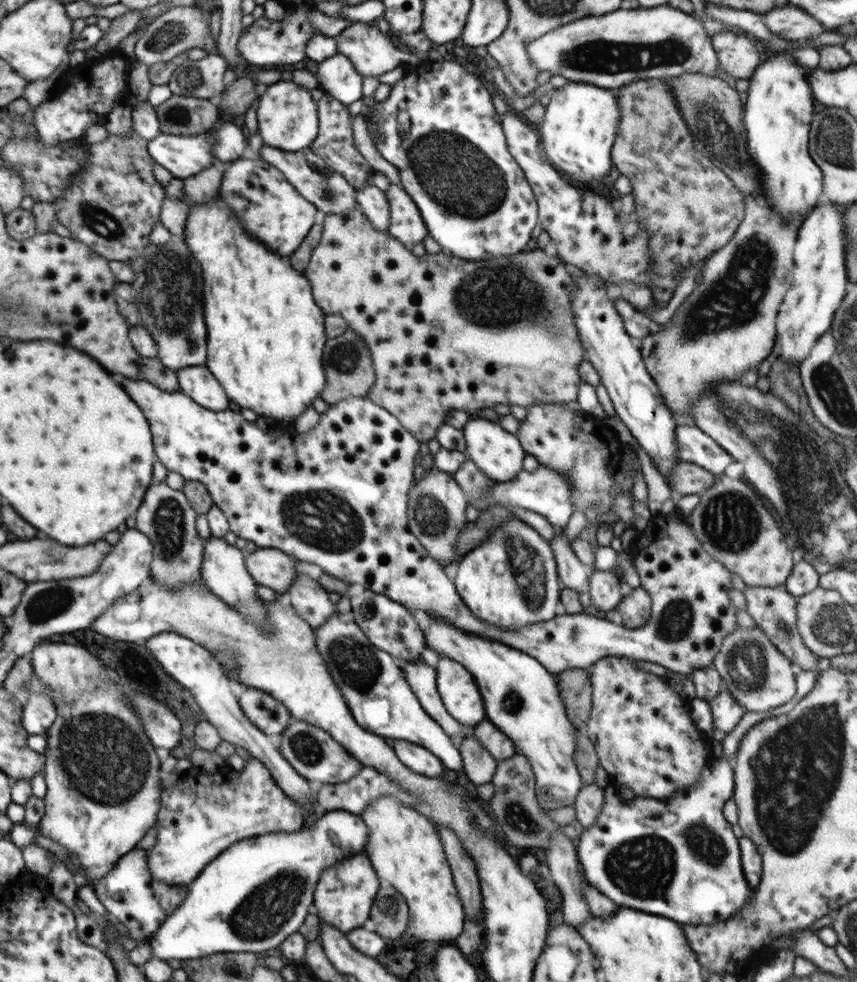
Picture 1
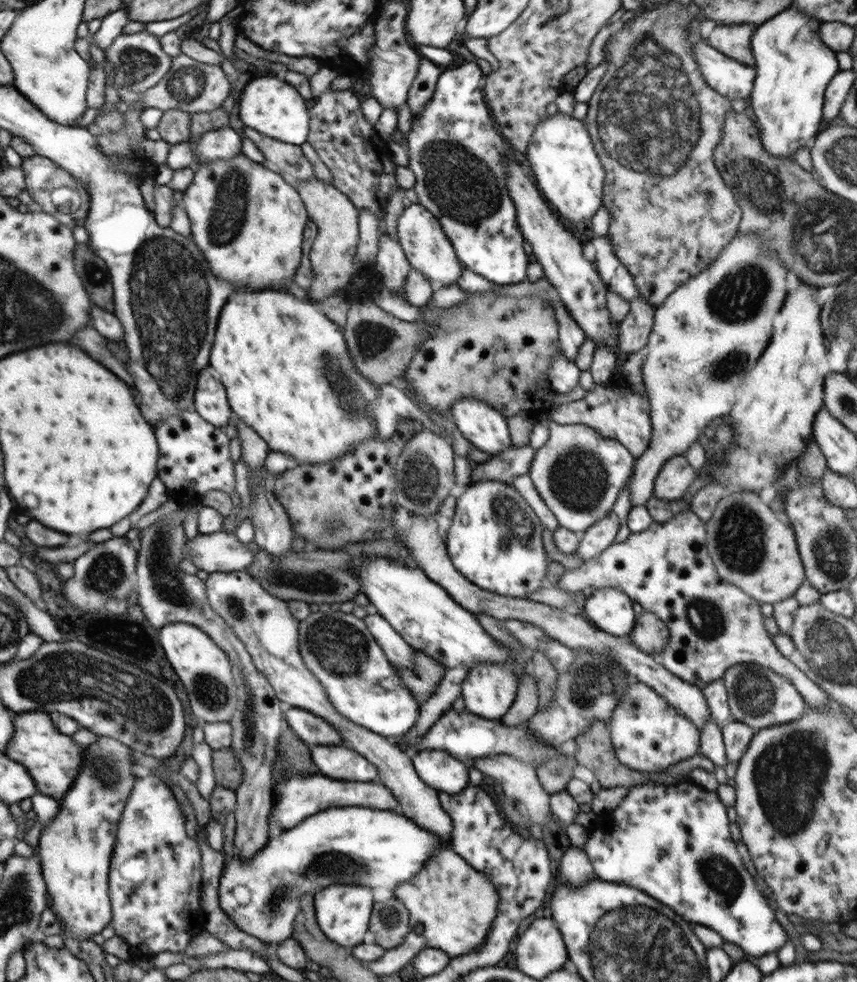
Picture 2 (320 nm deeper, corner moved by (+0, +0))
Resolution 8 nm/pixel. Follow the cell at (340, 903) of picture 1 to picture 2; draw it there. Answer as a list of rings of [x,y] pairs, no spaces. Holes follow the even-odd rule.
[[[330,885],[313,895],[315,918],[322,932],[336,944],[352,948],[364,942],[374,910],[373,889],[365,886]]]

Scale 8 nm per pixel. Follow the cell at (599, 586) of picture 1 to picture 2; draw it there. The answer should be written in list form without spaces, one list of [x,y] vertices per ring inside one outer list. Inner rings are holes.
[[[596,588],[582,610],[590,623],[612,636],[628,635],[636,620],[633,600],[616,588]]]

